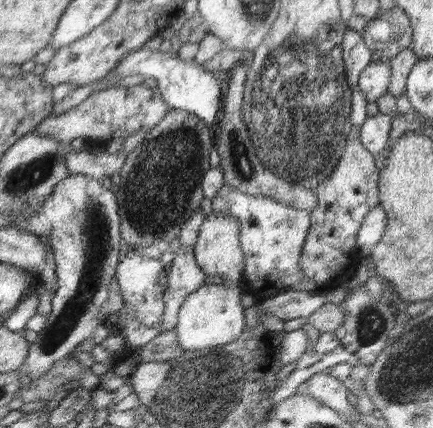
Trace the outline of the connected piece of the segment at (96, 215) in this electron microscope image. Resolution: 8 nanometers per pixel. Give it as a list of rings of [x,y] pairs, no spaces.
[[[69,175],[55,185],[52,194],[43,202],[38,213],[28,220],[28,226],[22,230],[35,235],[46,236],[52,244],[56,262],[57,288],[52,298],[52,312],[47,317],[47,323],[42,332],[37,332],[37,338],[30,345],[28,356],[19,371],[27,372],[31,378],[37,378],[51,368],[58,360],[71,355],[80,342],[88,336],[93,336],[97,326],[102,323],[102,304],[108,301],[110,288],[114,287],[116,266],[120,261],[121,216],[118,212],[117,196],[113,189],[102,186],[98,179],[85,175]]]

